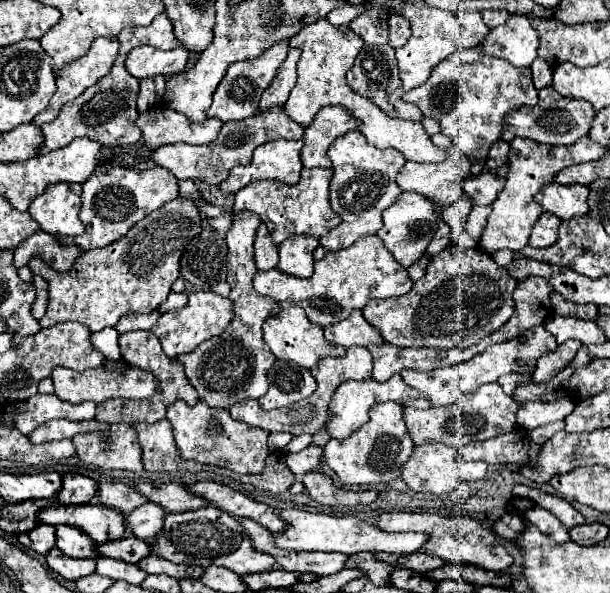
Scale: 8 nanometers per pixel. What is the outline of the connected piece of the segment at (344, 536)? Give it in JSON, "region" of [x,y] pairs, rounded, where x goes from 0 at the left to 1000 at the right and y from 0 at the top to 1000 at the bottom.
{"region":[[[485,857],[456,860],[459,877],[466,877],[472,887],[466,897],[446,901],[449,917],[466,927],[528,927],[528,931],[561,931],[561,934],[587,934],[587,931],[636,931],[636,934],[675,934],[692,924],[692,914],[698,914],[698,904],[685,897],[656,897],[656,901],[633,901],[620,897],[610,884],[600,884],[580,870],[538,870],[528,863],[498,863]]]}

